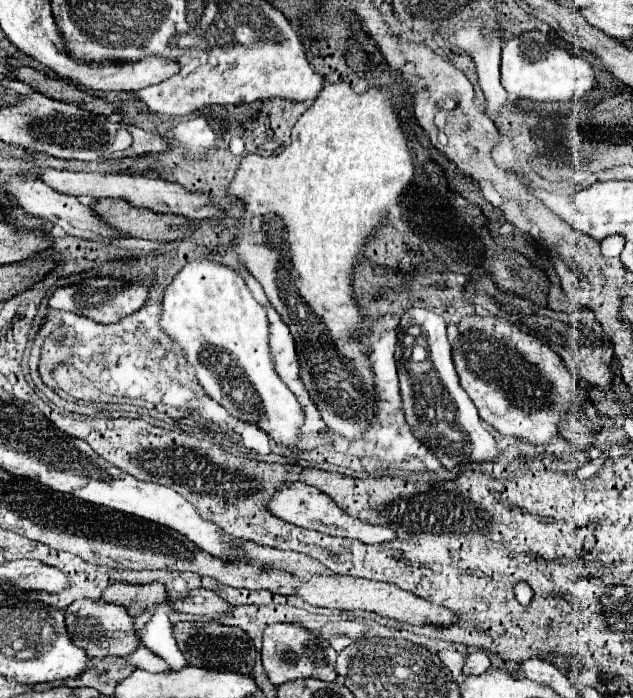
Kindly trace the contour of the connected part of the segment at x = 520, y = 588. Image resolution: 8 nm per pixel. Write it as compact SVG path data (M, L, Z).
M516 583L514 585L514 595L516 595L516 599L518 599L518 603L520 605L530 605L530 601L532 601L532 597L534 597L534 591L530 589L530 585L528 583Z

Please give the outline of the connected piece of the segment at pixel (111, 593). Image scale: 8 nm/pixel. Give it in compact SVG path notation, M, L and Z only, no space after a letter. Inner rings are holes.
M118 581L106 589L106 601L126 607L130 615L140 615L146 607L164 603L166 597L168 597L168 593L162 583L130 585L130 583Z

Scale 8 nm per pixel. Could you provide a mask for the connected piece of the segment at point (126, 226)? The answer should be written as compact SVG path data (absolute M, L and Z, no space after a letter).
M100 199L94 209L106 223L138 239L176 241L196 231L196 221L188 221L182 215L154 213L152 209L130 205L124 199Z

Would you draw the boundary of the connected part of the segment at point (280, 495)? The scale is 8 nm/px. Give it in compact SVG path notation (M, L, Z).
M296 483L296 485L282 485L276 495L270 499L268 509L272 515L304 527L304 529L312 529L312 531L320 531L332 537L348 537L348 539L356 539L362 543L382 543L382 541L392 541L394 539L394 531L390 527L380 527L380 525L370 525L370 523L360 523L358 519L352 519L346 515L346 511L340 511L340 507L336 507L336 503L332 503L332 499L328 499L328 495L316 491L316 487L308 487L304 483Z

